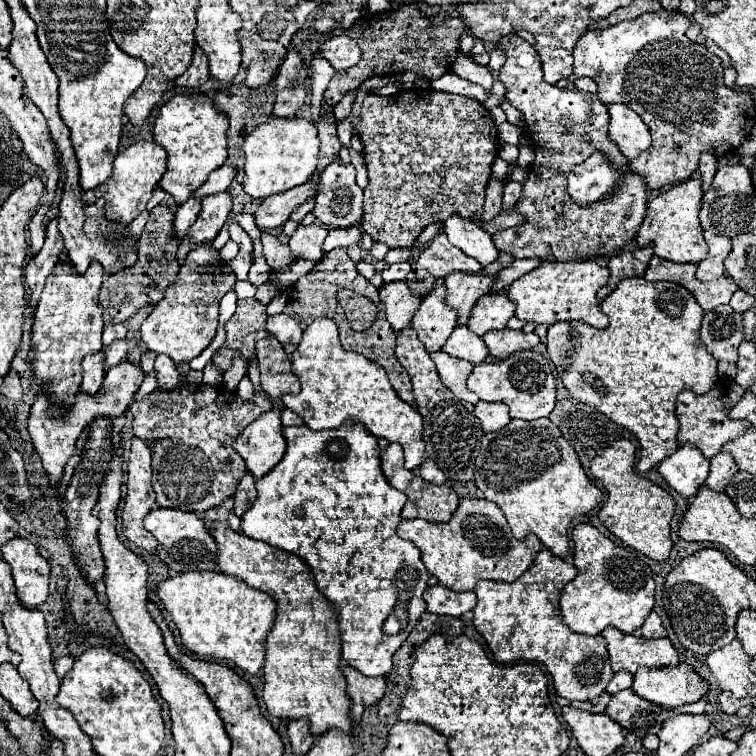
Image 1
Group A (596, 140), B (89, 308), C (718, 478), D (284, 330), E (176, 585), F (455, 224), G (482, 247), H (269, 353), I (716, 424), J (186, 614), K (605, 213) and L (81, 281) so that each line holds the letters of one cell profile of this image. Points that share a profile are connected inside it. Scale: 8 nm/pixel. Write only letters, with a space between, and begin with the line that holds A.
A K
B L
C
D
E J
F G
H
I

